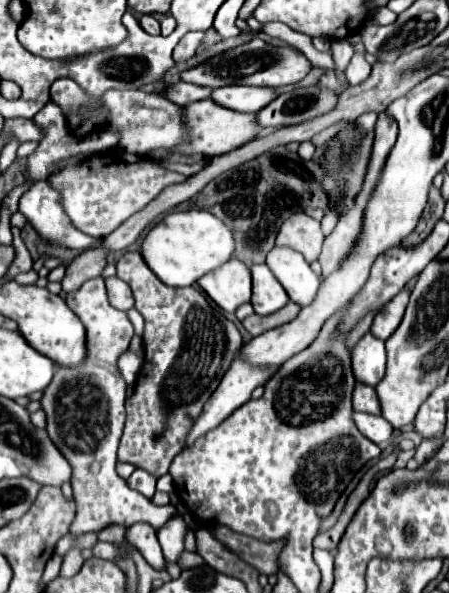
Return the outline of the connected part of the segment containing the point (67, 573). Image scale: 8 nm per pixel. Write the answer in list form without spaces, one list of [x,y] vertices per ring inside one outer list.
[[[73,547],[65,559],[63,559],[63,567],[61,567],[61,577],[73,577],[83,565],[83,555],[81,555],[81,549]]]

